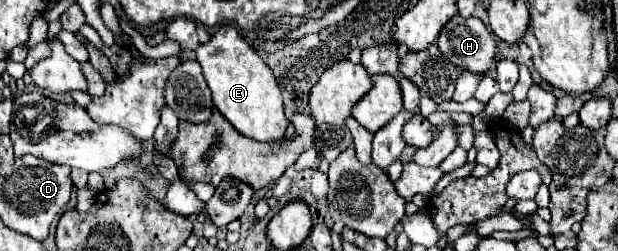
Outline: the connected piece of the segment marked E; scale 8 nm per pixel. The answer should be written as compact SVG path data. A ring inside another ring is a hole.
M219 27L217 33L211 35L209 43L195 49L195 55L211 89L213 105L241 135L263 143L273 143L285 137L289 119L283 113L283 99L277 79L235 27Z

